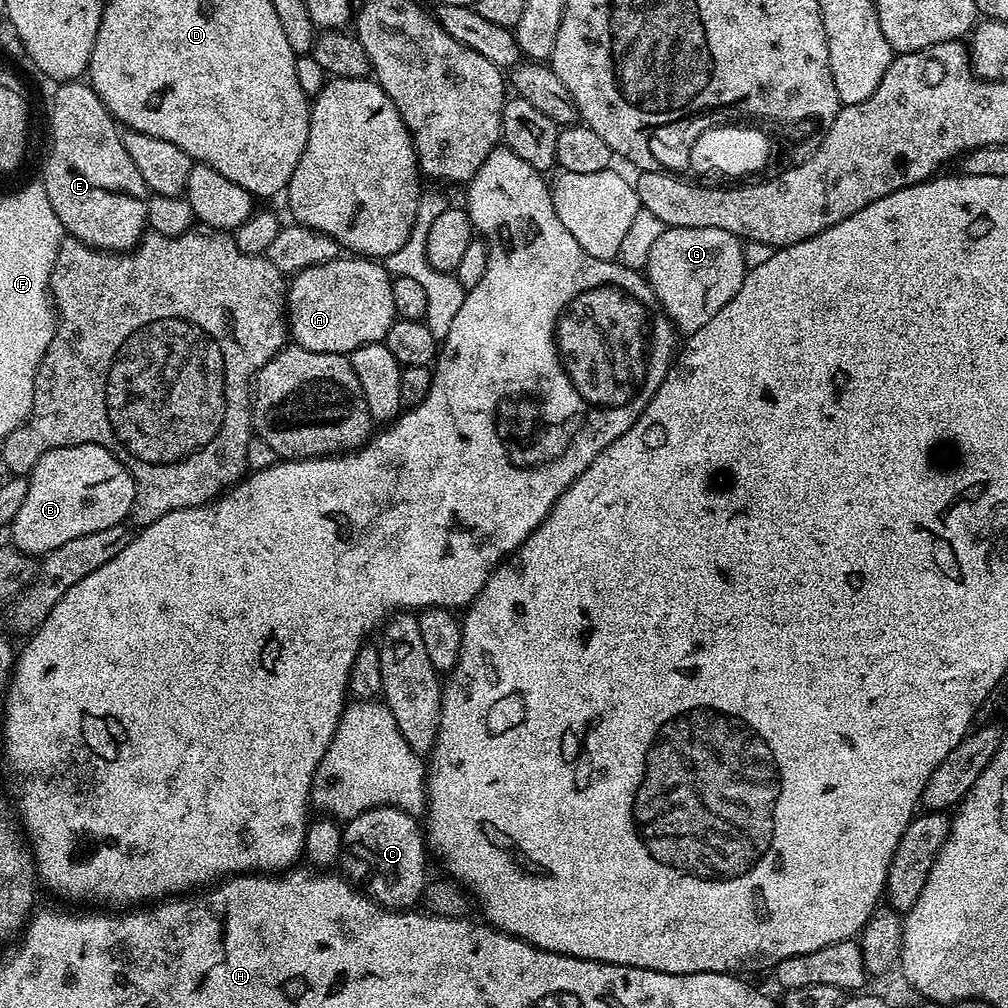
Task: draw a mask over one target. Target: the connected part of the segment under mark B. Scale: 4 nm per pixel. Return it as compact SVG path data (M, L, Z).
M101 444L52 448L35 457L31 468L26 498L10 525L11 547L25 556L43 557L70 542L70 538L82 538L82 534L94 534L94 530L106 530L106 526L129 519L136 500L136 483L126 465Z

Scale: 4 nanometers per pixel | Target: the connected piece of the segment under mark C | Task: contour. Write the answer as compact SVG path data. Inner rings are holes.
M385 806L366 810L343 825L343 851L339 856L339 867L344 867L343 875L353 884L363 886L367 895L383 908L408 910L419 896L421 899L425 895L430 880L430 856L426 851L426 836L421 821L419 824L416 820L419 819L411 812Z

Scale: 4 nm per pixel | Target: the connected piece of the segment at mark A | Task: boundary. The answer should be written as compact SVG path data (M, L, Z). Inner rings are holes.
M339 256L328 263L320 263L295 273L286 292L286 312L291 339L299 347L314 350L316 353L340 355L349 355L358 346L381 343L397 317L392 281L379 261L357 256Z

